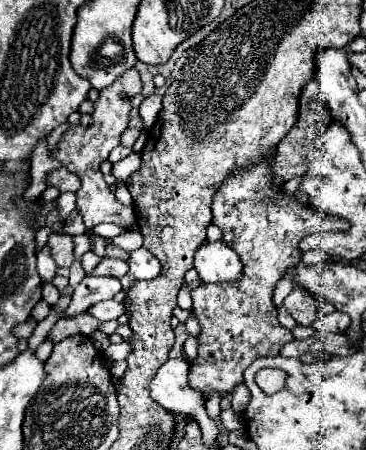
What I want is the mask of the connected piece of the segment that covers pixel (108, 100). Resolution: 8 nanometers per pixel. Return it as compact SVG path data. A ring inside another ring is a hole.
M132 67L128 69L124 75L120 75L110 87L104 87L100 91L100 97L98 101L94 103L94 113L92 113L92 119L94 123L90 127L82 127L82 125L74 125L70 127L62 139L58 141L56 149L50 151L50 157L52 159L58 159L70 173L78 175L82 187L76 191L76 209L80 211L82 219L84 219L84 225L88 229L94 229L98 223L116 223L116 225L122 225L122 227L132 227L134 221L136 221L136 215L134 215L134 209L130 207L124 207L122 203L118 203L118 199L112 195L108 183L104 181L102 177L102 171L100 171L100 165L102 161L108 159L110 151L114 147L120 145L120 135L126 131L128 127L128 115L130 115L130 101L136 93L142 91L142 83L140 83L140 75L138 71Z

